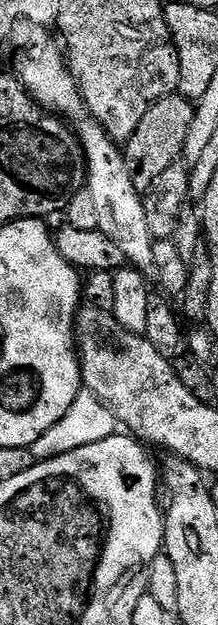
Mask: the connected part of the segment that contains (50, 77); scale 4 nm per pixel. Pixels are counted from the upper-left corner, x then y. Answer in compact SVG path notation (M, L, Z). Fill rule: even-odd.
M47 51L36 59L27 59L20 65L17 75L27 86L29 94L46 110L58 113L68 120L83 118L79 127L77 126L77 138L87 165L85 189L93 193L93 202L97 208L98 231L105 233L105 237L109 237L109 241L113 241L113 245L121 249L124 260L130 266L136 269L150 268L153 261L153 240L149 233L149 224L145 221L143 195L133 185L133 177L129 177L127 160L120 144L110 139L100 123L90 117L84 117L83 98L64 56L60 52L58 55L55 51Z

